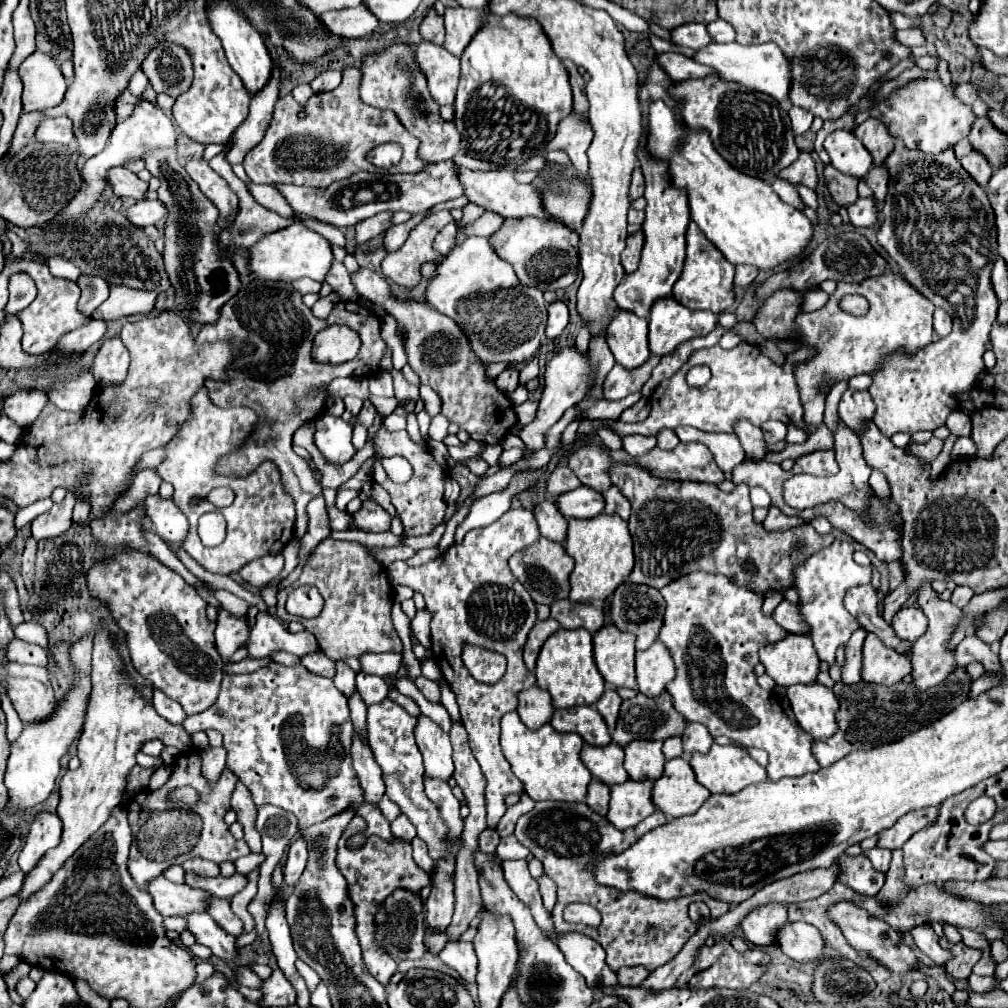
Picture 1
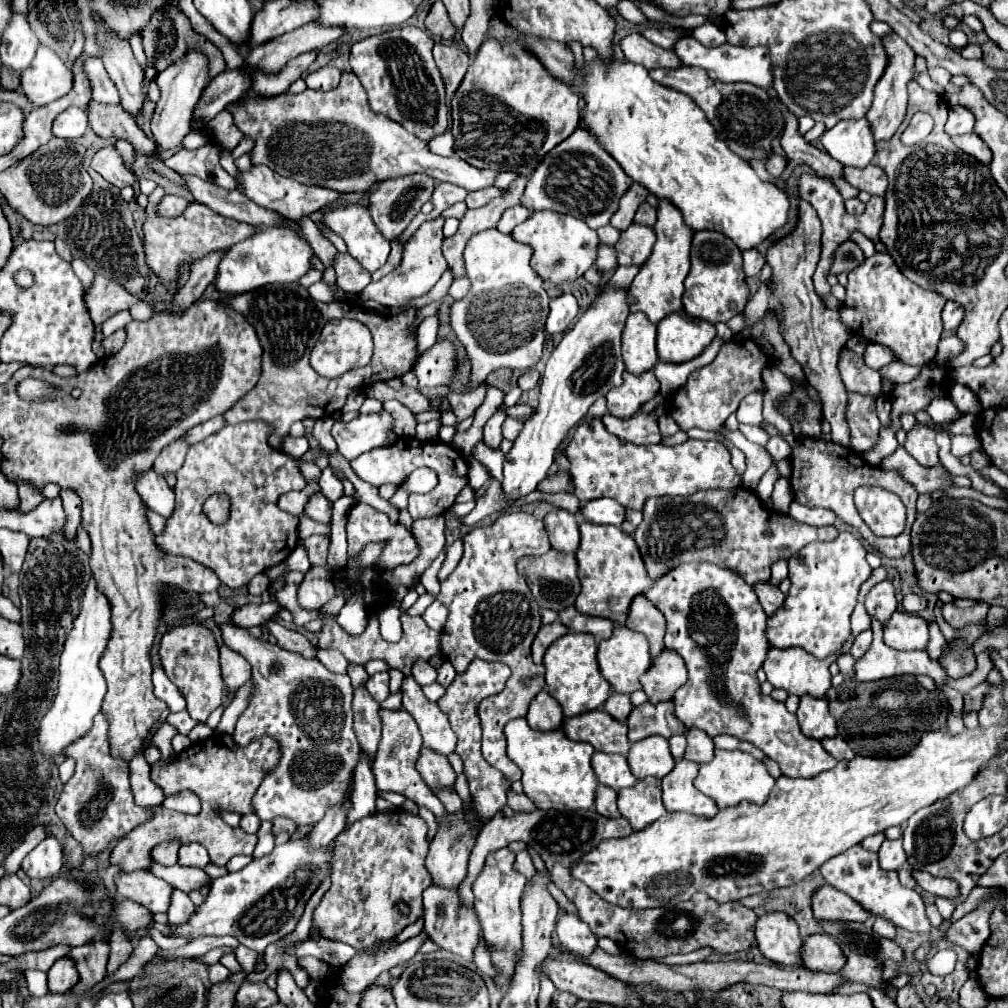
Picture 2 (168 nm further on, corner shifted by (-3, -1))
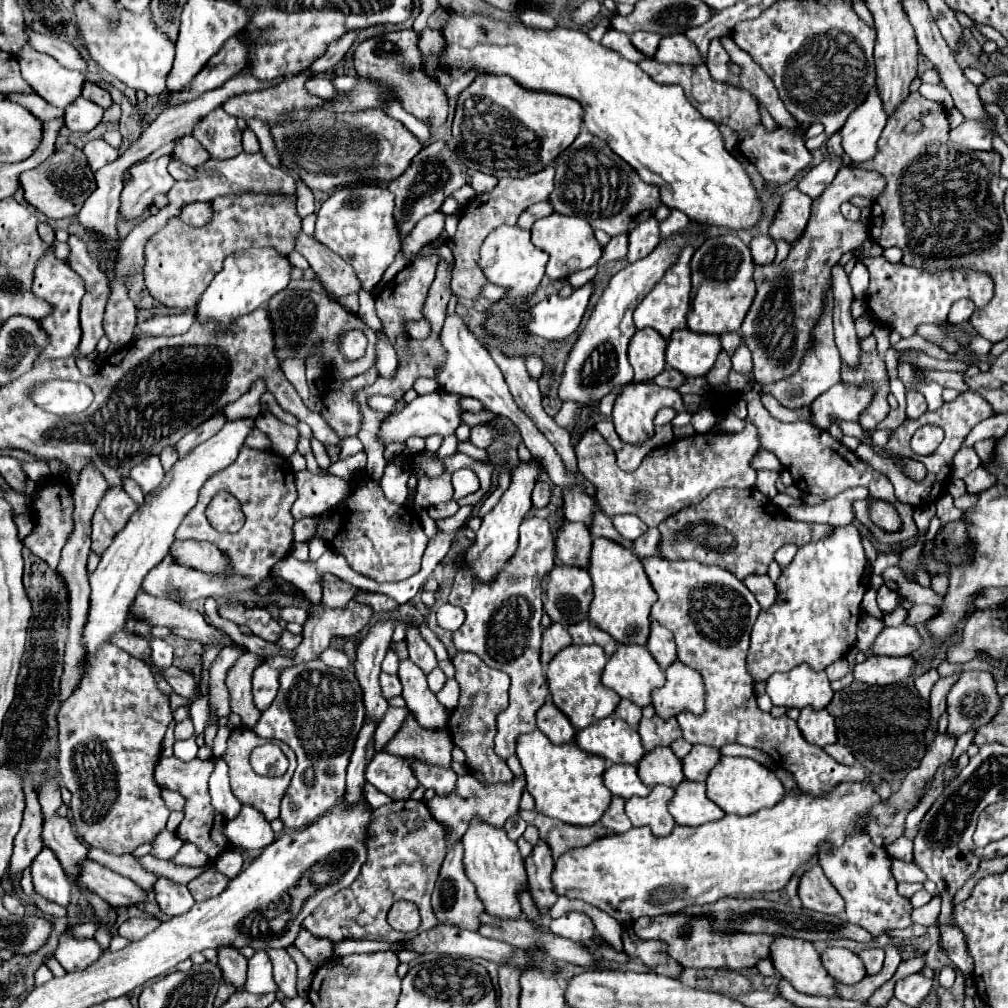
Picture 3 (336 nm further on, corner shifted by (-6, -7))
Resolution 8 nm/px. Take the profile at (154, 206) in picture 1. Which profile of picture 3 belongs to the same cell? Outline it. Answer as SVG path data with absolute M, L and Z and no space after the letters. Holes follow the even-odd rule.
M189 203L187 207L183 207L177 219L193 227L203 227L211 219L211 205L209 203Z

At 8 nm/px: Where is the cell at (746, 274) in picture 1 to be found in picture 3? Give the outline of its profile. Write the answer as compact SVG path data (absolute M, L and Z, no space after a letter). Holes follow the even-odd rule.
M759 235L749 245L755 265L767 265L775 259L775 241L769 235Z

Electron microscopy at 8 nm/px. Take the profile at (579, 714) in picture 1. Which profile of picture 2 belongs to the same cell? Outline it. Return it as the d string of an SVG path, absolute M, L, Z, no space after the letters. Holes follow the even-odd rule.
M604 709L568 717L564 719L562 729L572 741L590 743L596 751L602 751L602 753L626 755L630 749L628 725L622 721L616 721Z

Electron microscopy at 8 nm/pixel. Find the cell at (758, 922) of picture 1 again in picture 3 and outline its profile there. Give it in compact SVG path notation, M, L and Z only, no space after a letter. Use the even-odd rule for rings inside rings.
M779 935L771 945L771 961L779 975L785 977L799 993L823 997L835 995L835 979L831 979L823 969L813 943Z

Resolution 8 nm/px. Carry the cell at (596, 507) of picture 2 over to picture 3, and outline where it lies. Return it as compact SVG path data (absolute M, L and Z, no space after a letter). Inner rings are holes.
M615 515L613 517L613 527L617 529L617 533L623 539L629 539L629 541L641 537L647 531L647 525L635 515Z

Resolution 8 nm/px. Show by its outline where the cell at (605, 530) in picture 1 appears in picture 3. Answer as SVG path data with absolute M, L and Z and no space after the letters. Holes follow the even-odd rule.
M595 537L591 547L589 575L593 581L593 601L589 607L589 619L613 635L619 643L639 643L645 645L649 635L649 609L657 599L655 589L651 587L641 559L621 543Z

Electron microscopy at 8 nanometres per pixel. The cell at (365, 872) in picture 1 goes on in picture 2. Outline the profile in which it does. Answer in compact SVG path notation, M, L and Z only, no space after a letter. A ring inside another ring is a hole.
M400 807L384 813L372 813L360 821L354 821L346 831L336 837L332 885L314 909L314 927L320 937L348 943L356 949L366 949L376 941L390 941L404 927L416 923L422 917L422 891L430 885L432 877L426 871L424 857L428 853L428 825L422 817L412 815ZM396 901L410 905L410 915L400 915L394 909Z

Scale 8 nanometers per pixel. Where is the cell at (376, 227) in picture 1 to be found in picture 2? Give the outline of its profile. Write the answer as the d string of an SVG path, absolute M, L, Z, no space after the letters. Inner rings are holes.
M408 175L408 177L400 177L400 179L388 179L388 181L382 181L370 195L370 213L372 213L372 219L374 223L378 225L380 233L384 233L384 237L388 241L394 241L408 225L410 221L420 213L422 205L426 201L430 201L432 197L432 191L436 189L436 179L434 177L428 177L428 175Z

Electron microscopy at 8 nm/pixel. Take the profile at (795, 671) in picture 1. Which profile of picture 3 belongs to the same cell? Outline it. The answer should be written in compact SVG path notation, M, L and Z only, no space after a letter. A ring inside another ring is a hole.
M797 665L787 673L775 673L767 679L767 695L773 705L797 707L807 705L825 709L833 699L833 689L825 671L813 671L807 665Z

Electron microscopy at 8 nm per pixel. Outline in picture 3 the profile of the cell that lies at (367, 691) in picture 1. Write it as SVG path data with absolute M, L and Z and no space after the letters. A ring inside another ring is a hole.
M381 673L379 681L381 681L381 691L383 691L385 699L401 695L401 683L399 683L397 675L385 675L385 673Z

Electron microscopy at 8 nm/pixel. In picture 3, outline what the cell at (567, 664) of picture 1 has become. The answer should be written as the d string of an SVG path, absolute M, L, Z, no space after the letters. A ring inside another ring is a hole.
M569 645L563 651L559 651L547 667L547 683L553 703L569 717L571 725L577 731L613 715L617 703L621 701L621 697L615 695L615 691L603 687L601 683L605 663L607 655L599 645Z

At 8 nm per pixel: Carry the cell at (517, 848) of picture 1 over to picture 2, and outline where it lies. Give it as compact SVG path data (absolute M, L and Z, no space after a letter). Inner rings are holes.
M508 847L496 849L488 853L482 871L478 873L476 881L472 883L474 891L474 909L478 913L484 939L492 945L492 963L500 971L494 979L498 987L504 987L514 973L514 957L516 949L522 945L522 917L520 917L520 897L526 885L526 877L514 869L514 853Z

